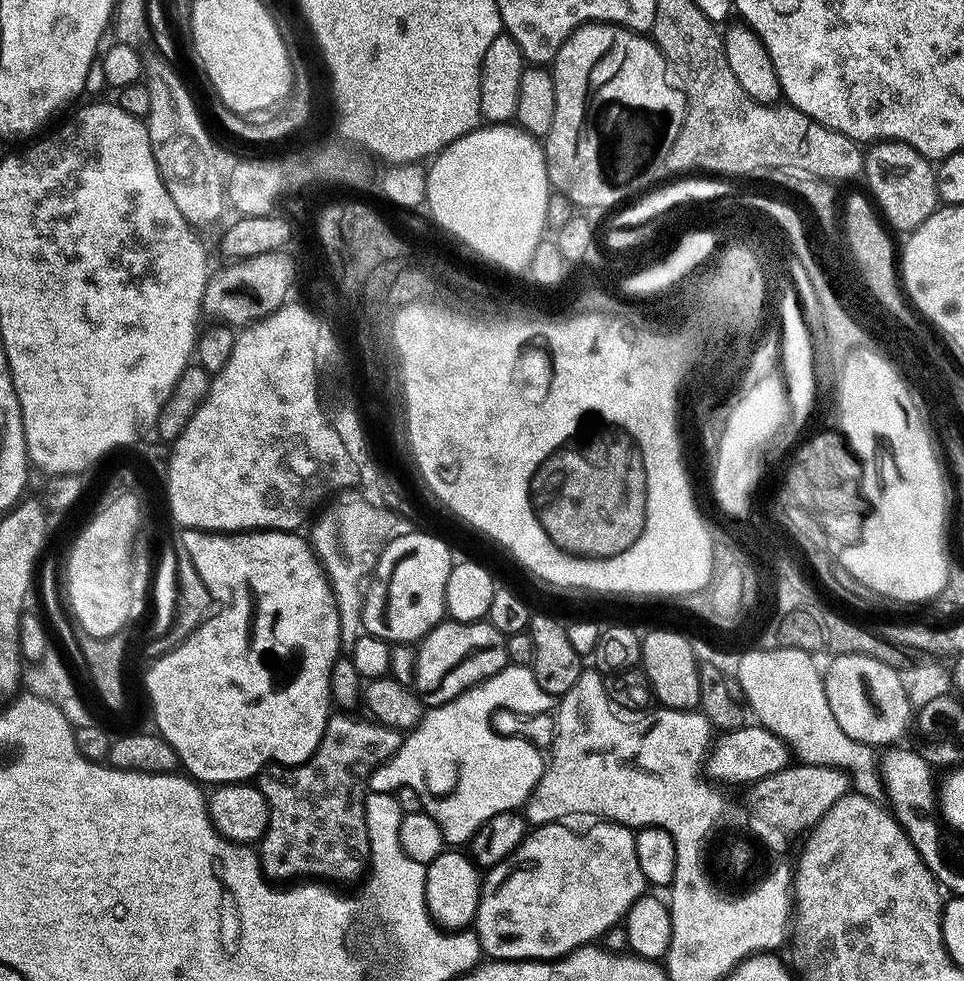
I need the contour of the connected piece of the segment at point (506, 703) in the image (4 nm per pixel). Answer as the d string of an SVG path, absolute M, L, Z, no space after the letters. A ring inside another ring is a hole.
M509 666L502 674L494 674L474 690L462 694L454 702L441 708L425 711L417 728L404 738L402 750L396 756L389 756L372 773L368 780L369 793L386 795L399 793L401 788L414 790L422 798L424 812L441 827L445 845L471 845L472 840L498 814L506 814L523 809L534 794L538 782L542 782L546 767L546 756L539 752L528 740L516 736L499 736L492 729L492 715L495 712L513 712L516 716L544 716L555 713L558 708L557 697L551 696L538 686L532 668Z

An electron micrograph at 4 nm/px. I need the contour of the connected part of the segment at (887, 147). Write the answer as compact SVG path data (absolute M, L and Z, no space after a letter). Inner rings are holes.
M889 140L869 147L864 157L864 176L868 180L867 191L874 197L879 211L880 208L884 211L889 226L903 234L917 232L941 207L940 182L933 161L910 146Z

